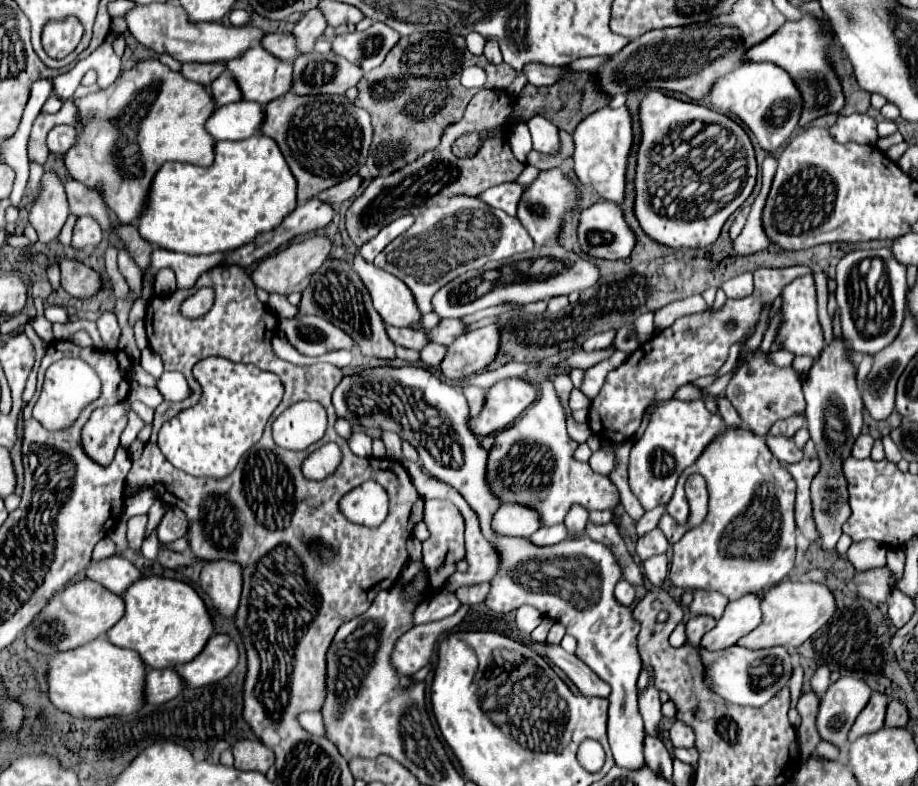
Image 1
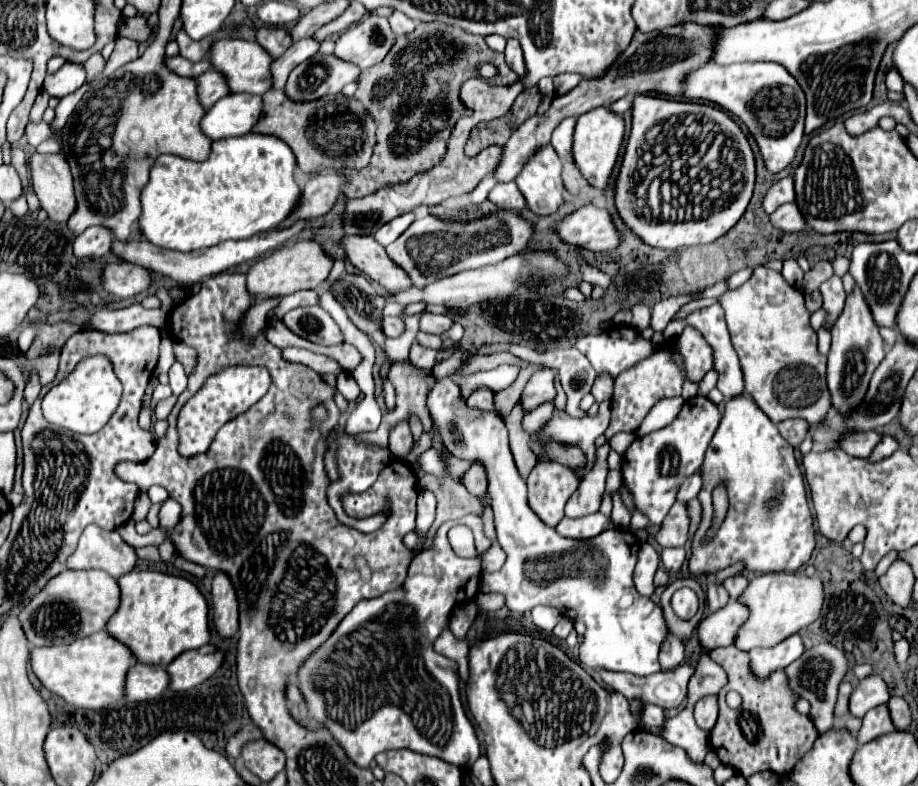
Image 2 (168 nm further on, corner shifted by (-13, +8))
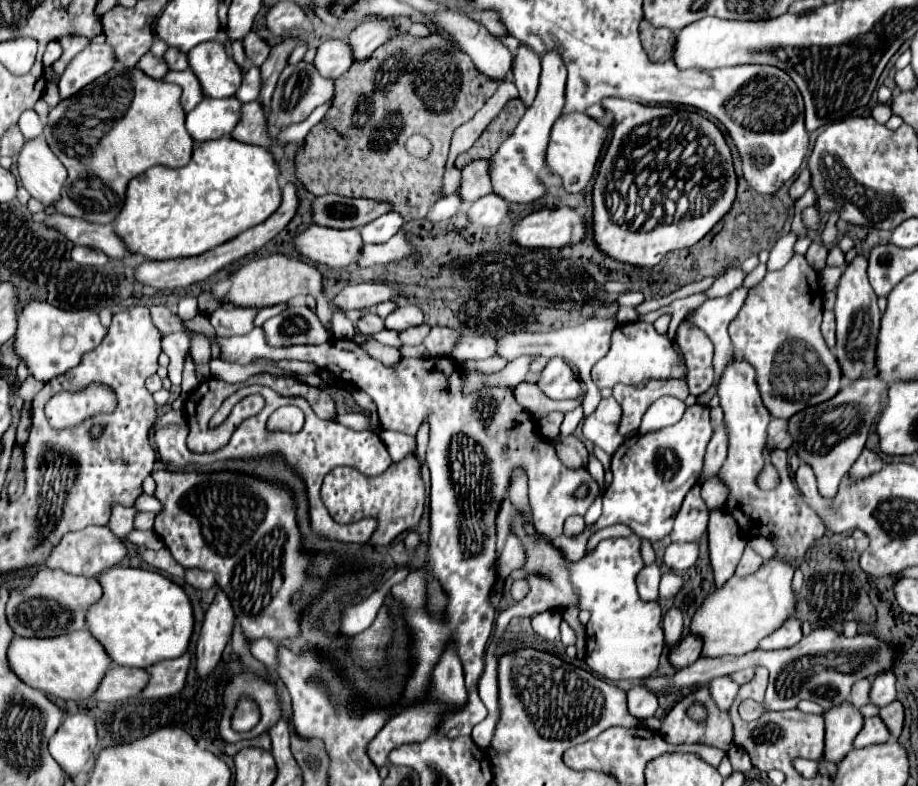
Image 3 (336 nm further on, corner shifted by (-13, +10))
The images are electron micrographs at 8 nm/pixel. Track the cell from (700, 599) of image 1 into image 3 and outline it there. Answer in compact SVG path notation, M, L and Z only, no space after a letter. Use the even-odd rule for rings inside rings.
M749 545L745 547L745 553L743 553L743 557L741 557L741 561L739 561L739 565L737 565L737 571L735 571L735 575L739 575L739 577L745 577L745 575L751 575L751 573L755 573L757 569L759 569L759 565L763 563L763 557L759 555L759 553L755 553Z

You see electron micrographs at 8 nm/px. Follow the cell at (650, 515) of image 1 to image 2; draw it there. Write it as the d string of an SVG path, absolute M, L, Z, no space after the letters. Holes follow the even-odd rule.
M697 471L697 473L693 473L691 477L687 477L683 481L683 485L681 485L679 493L677 493L677 501L691 501L693 497L697 497L699 489L701 489L701 475Z

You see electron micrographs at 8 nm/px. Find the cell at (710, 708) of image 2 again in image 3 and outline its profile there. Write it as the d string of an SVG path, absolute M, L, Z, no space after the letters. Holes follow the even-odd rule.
M725 675L725 677L713 679L709 687L711 687L711 695L713 695L715 703L721 709L727 711L731 707L731 703L733 703L733 699L735 699L735 695L737 695L737 691L739 691L741 685L737 681L733 681L729 675Z

